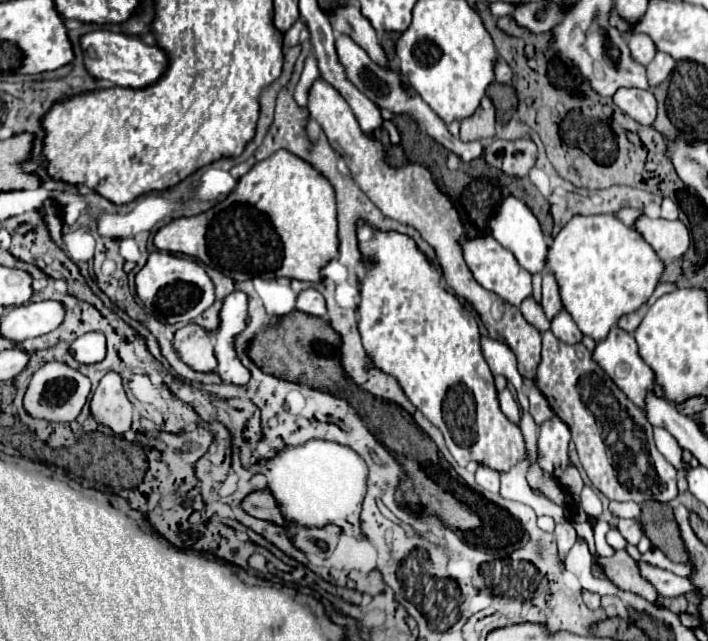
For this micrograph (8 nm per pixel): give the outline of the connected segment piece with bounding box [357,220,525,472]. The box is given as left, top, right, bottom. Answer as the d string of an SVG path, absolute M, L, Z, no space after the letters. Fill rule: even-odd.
M357 220L357 242L365 260L365 276L361 278L361 302L357 306L357 314L359 332L367 354L383 372L393 374L399 380L407 398L425 414L431 424L435 424L445 434L449 452L459 466L467 466L471 460L499 472L515 466L521 458L525 458L523 434L499 406L493 374L483 358L481 338L471 332L471 328L475 328L471 326L475 318L469 310L465 310L459 298L445 288L439 264L429 260L411 236L397 230L379 230L365 220Z

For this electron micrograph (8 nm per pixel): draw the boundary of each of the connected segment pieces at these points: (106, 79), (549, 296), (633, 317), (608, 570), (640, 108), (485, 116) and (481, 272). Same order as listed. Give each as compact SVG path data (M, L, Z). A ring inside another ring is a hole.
M95 30L81 38L85 66L101 88L133 88L141 90L155 84L169 68L169 56L159 46L147 46L135 36L115 34L109 30Z
M545 272L543 274L543 312L549 320L553 320L553 316L557 316L557 312L561 310L563 310L563 304L561 304L557 280L553 272Z
M633 312L633 314L627 314L627 316L623 316L619 322L617 322L617 326L621 328L621 330L627 330L627 332L635 332L637 330L637 324L641 324L641 318L643 314L639 314L639 312Z
M615 550L615 554L609 556L609 558L595 554L595 558L597 558L597 564L603 568L605 578L611 584L615 584L617 588L639 594L645 600L649 600L651 604L661 600L663 608L687 608L685 598L665 598L665 596L661 596L655 590L655 586L647 578L641 576L639 564L627 554L627 550Z
M619 88L613 96L613 102L643 126L653 126L657 118L657 100L653 92L637 88Z
M489 96L483 98L477 112L461 122L461 140L473 142L473 140L485 140L495 138L495 106Z
M479 236L479 238L473 238L473 240L467 240L467 238L461 238L461 244L463 244L463 256L465 256L465 262L469 266L469 270L473 272L475 280L495 292L499 298L503 298L505 302L513 304L513 306L521 306L521 302L525 298L531 298L533 296L533 284L531 284L531 272L521 268L521 264L517 264L517 258L507 250L503 248L495 238L491 236Z

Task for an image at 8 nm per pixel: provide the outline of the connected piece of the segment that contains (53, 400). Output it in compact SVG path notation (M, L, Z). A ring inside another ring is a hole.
M47 362L33 374L29 388L25 392L23 406L35 418L51 422L71 422L81 414L89 394L91 394L91 380L85 374L81 374L77 368L67 366L65 362Z

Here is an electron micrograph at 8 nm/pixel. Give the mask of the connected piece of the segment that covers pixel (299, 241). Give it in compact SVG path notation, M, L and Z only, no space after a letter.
M277 150L255 164L223 202L199 216L169 222L155 234L153 244L159 250L195 256L233 280L287 276L319 282L319 270L337 256L335 192L311 164Z

